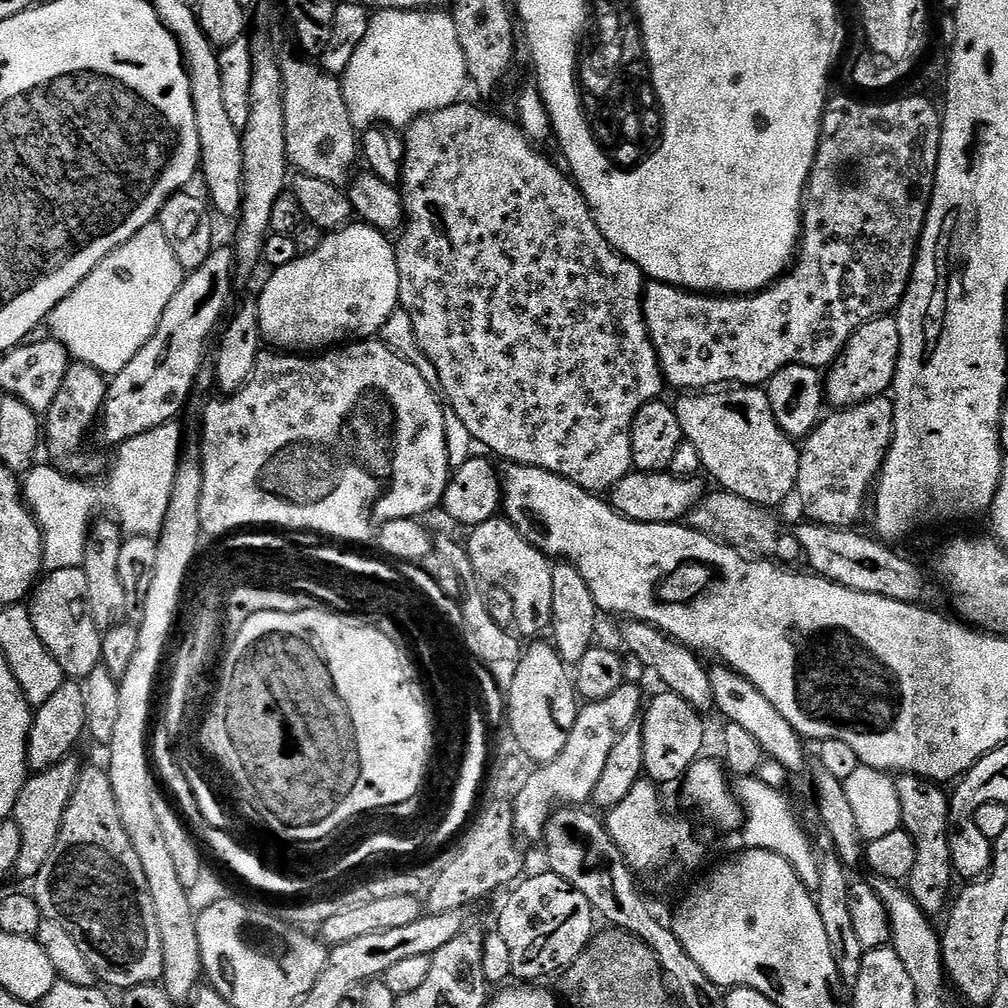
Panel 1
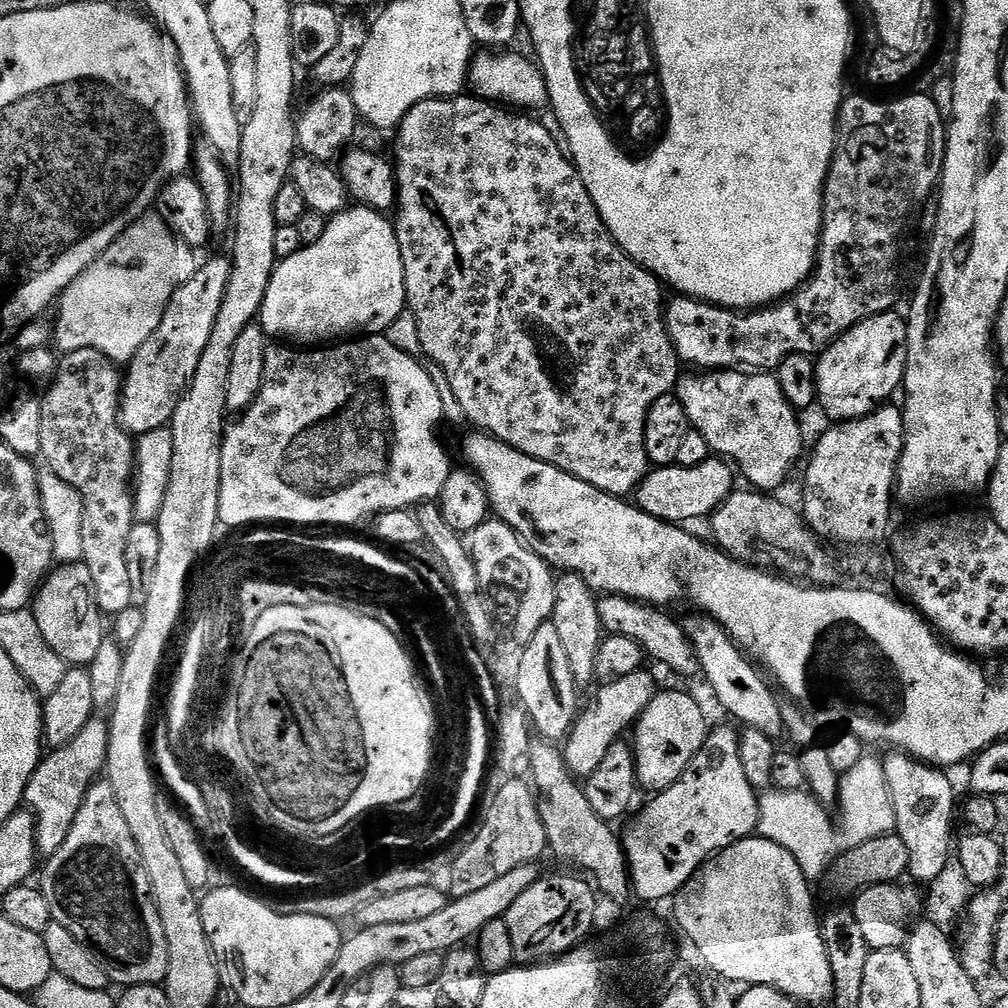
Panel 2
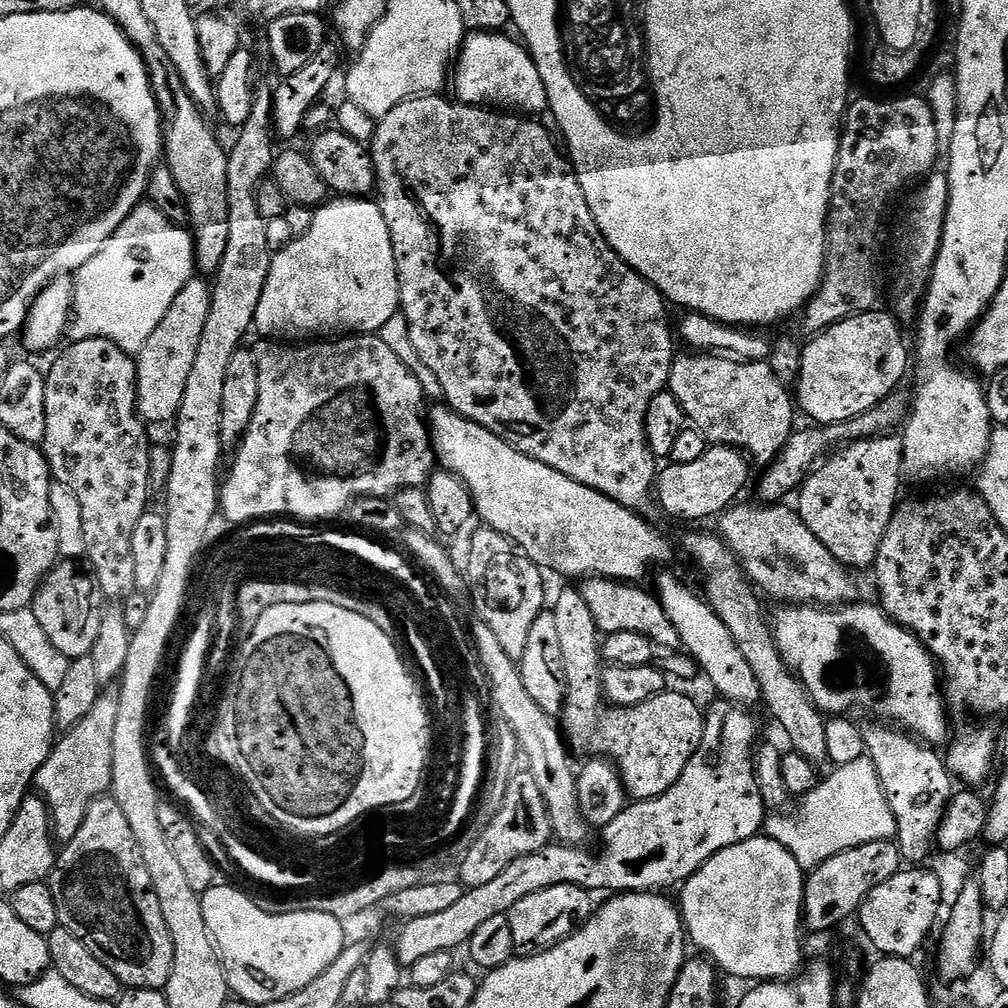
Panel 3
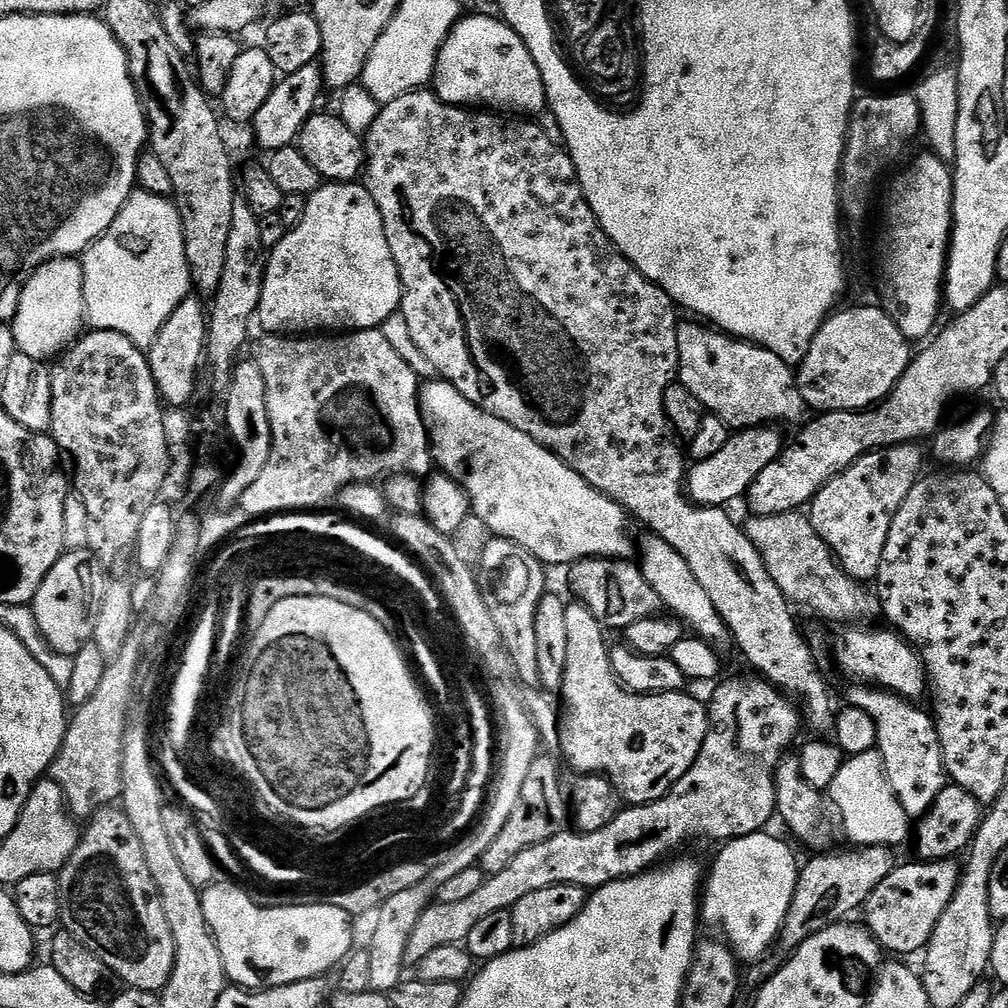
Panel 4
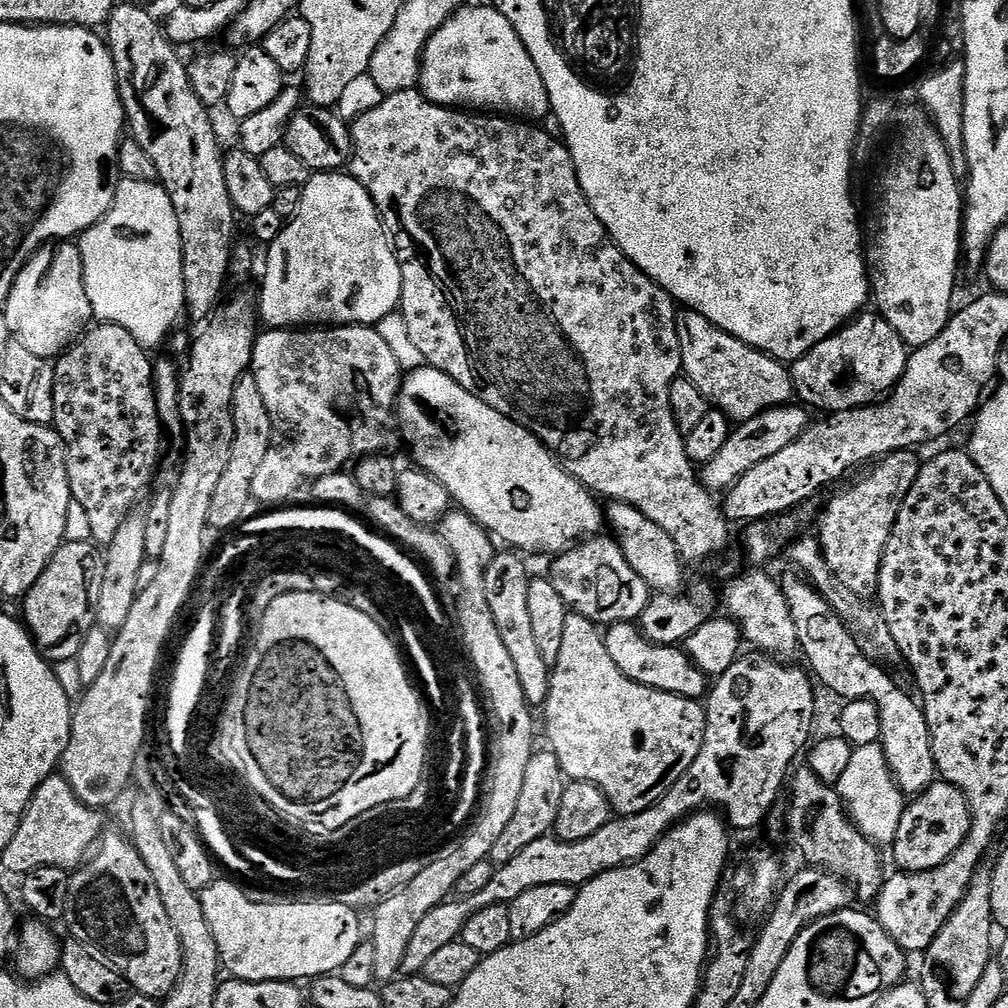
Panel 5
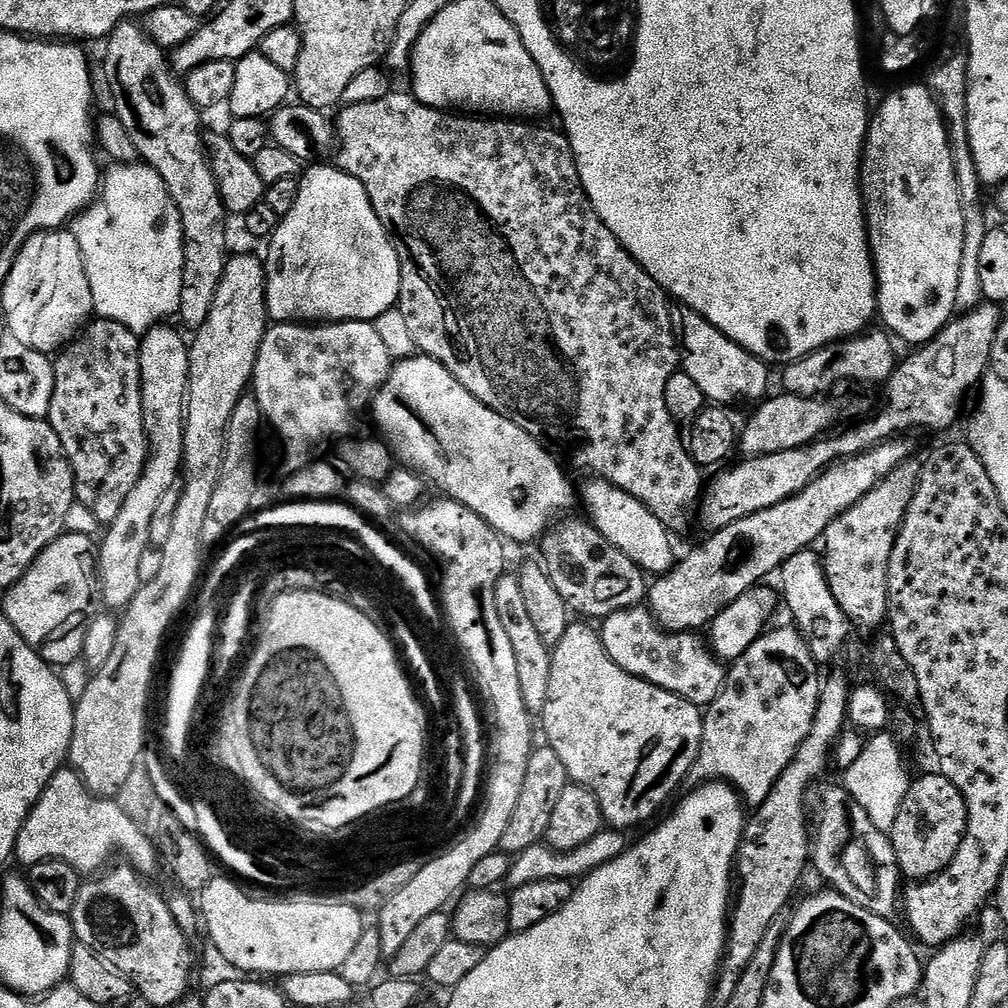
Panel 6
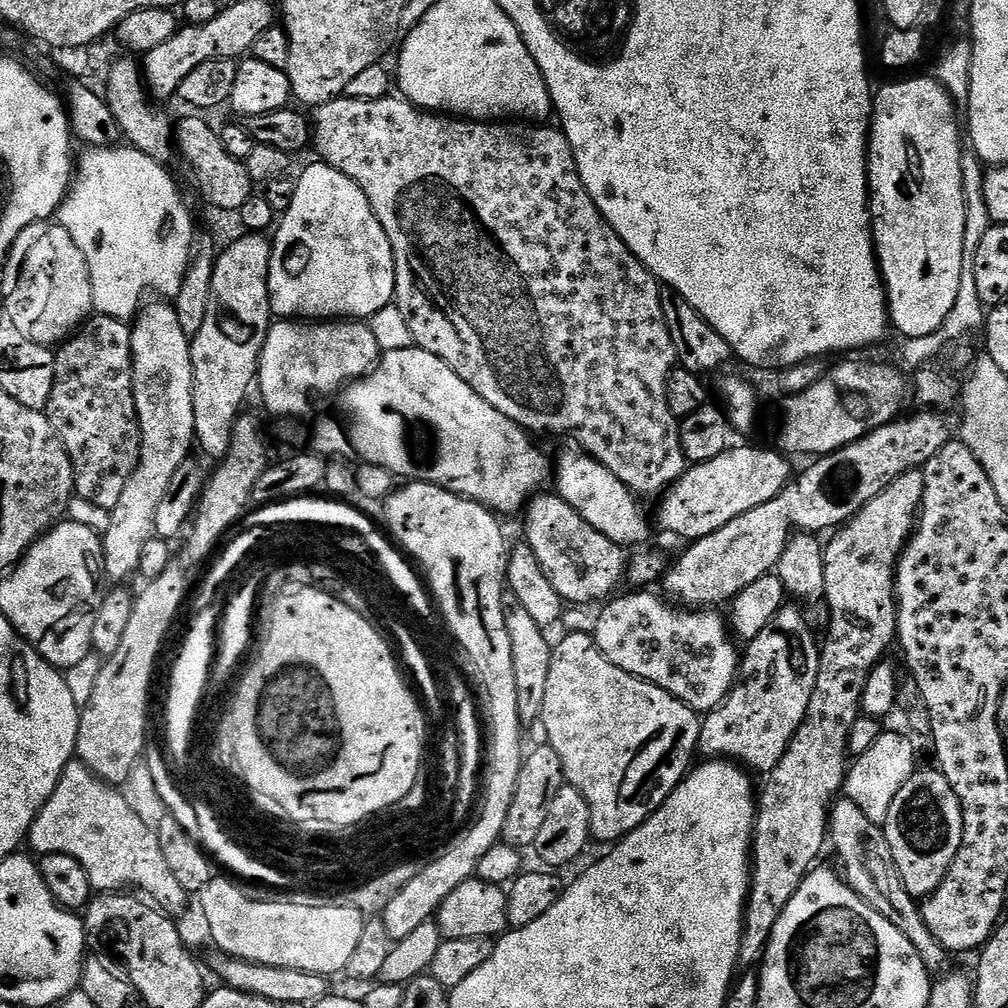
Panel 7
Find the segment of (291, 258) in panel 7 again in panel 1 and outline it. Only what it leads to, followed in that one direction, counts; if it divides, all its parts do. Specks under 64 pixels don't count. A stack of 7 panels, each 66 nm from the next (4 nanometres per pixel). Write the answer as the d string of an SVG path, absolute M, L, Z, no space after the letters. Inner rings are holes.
M352 222L347 226L336 229L335 232L329 232L324 237L322 246L318 246L318 250L314 250L314 254L306 254L305 256L297 256L294 262L290 262L290 266L282 266L275 269L271 273L272 277L264 284L264 289L260 292L260 300L258 299L258 307L260 310L260 334L265 341L268 340L273 349L287 350L292 354L312 354L317 350L328 350L333 346L343 345L345 342L355 342L365 338L372 338L379 333L384 327L384 323L390 318L390 314L394 314L400 303L400 279L398 278L398 262L396 261L396 250L391 240L385 233L380 232L377 228L370 227L369 224L363 222Z

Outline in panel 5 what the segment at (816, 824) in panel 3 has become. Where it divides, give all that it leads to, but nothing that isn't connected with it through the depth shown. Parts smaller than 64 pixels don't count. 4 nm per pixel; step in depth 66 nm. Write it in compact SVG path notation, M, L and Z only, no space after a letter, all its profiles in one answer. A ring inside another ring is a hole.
M880 744L862 746L853 751L850 762L846 762L846 771L842 774L838 791L858 831L877 846L891 845L898 834L898 822L902 822L906 797L892 777Z

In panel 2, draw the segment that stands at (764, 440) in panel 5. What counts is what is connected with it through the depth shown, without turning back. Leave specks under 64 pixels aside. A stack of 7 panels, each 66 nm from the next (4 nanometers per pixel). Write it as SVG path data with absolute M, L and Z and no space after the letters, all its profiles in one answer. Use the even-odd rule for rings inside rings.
M709 458L696 466L656 466L649 471L634 493L634 503L646 514L668 524L687 525L687 520L711 517L716 508L734 491L734 468L723 458Z

